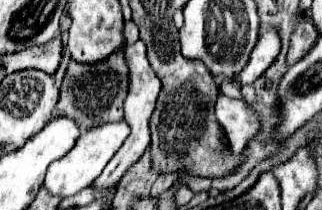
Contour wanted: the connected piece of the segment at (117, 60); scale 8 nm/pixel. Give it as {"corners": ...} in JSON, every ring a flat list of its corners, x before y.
{"corners":[[124,46,114,50,108,58,94,62,94,64,82,64,82,62,76,62,74,58,70,58,70,64,62,78,60,100,54,108,54,118,56,116,70,118,78,124,78,128,82,132,110,124,110,122,122,122,128,86,130,86,130,70,128,70]]}

